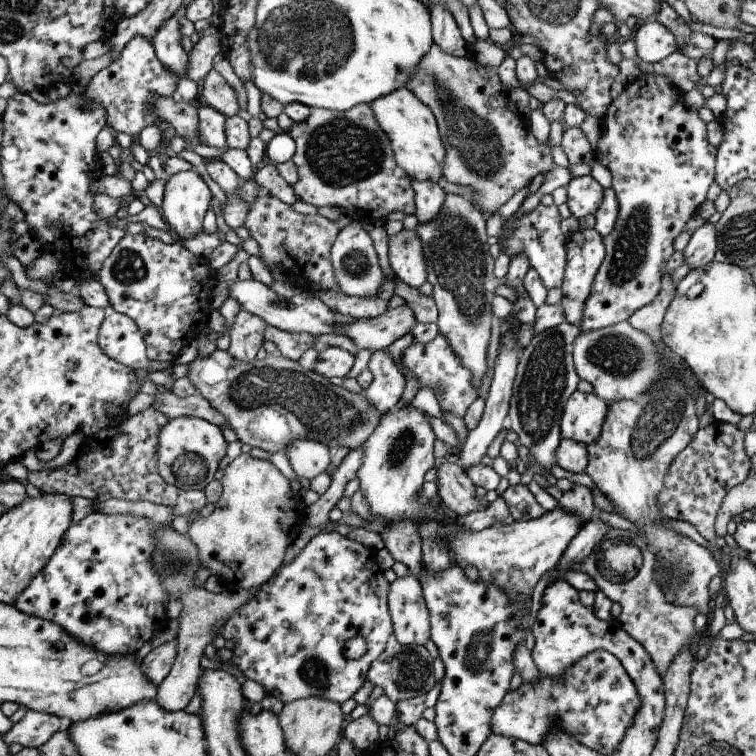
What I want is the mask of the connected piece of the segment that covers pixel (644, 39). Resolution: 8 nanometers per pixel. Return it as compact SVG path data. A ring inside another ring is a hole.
M648 20L635 33L636 56L648 64L663 61L677 51L674 34L669 31L667 26L658 21Z

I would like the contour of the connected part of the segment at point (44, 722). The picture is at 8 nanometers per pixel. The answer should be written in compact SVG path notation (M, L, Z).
M28 709L25 716L2 737L6 744L18 742L24 747L41 747L66 725L60 717Z

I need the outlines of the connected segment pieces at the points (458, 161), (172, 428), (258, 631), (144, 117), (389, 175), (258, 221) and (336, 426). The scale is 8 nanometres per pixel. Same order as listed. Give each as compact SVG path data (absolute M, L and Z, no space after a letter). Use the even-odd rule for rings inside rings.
M434 43L406 88L434 113L445 146L443 176L449 183L472 187L480 212L496 213L539 172L554 168L548 145L538 144L528 121L507 107L508 91L497 68L485 67L471 56L455 57Z
M196 417L169 419L158 435L157 465L162 478L172 486L193 492L204 491L214 480L220 460L227 454L230 444L224 439L222 429L211 422Z
M320 531L312 537L307 545L293 560L283 566L280 572L276 573L270 581L260 585L252 599L240 605L225 622L223 636L234 638L231 661L237 666L238 670L250 680L255 680L261 684L268 695L275 696L280 702L292 702L296 699L305 699L308 696L315 696L337 702L339 705L345 700L352 698L355 692L367 681L367 670L372 661L386 648L389 636L393 633L393 626L388 606L389 582L384 578L383 571L376 561L377 551L354 541L347 536L342 536L338 531ZM354 637L363 637L367 644L367 651L357 659L349 659L345 655L345 644L347 640Z
M142 35L132 36L126 42L119 57L105 69L94 75L87 84L83 95L86 101L101 103L105 108L106 124L117 132L130 134L134 141L130 150L135 161L144 166L148 152L139 141L139 134L148 125L159 125L163 120L155 113L154 102L160 97L176 96L179 76L169 71L155 55L153 41Z
M354 105L344 113L312 108L310 116L304 122L294 123L288 133L296 143L296 152L291 160L297 166L299 176L293 184L298 201L312 204L316 208L335 206L360 220L377 220L397 210L407 215L414 214L415 192L411 178L396 164L391 140L380 128L370 105Z
M265 193L265 195L257 196L249 204L249 211L248 211L248 214L246 215L243 226L244 228L248 228L248 230L250 230L251 238L254 239L259 244L259 256L261 257L261 260L266 265L271 265L272 267L275 267L276 269L281 270L283 276L288 280L288 282L294 285L298 285L303 291L310 292L310 294L312 294L313 287L317 287L320 291L338 290L338 292L341 292L337 286L337 282L335 279L335 270L334 270L332 261L330 260L331 246L336 236L338 236L338 233L340 230L340 227L336 223L333 223L331 220L324 218L324 216L320 214L306 215L303 213L298 213L294 211L289 204L282 202L279 198L273 197L272 195Z
M216 349L207 357L196 357L189 364L185 377L212 408L226 417L230 428L242 443L250 444L255 452L265 456L288 448L296 439L311 438L327 444L332 452L340 446L355 449L368 440L382 416L367 401L364 392L354 394L344 387L335 386L329 378L304 369L297 360L286 358L273 349L268 351L263 360L254 359L250 362L242 362L228 351Z

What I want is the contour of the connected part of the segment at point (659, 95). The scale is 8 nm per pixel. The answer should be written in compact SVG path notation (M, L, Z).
M641 73L635 80L624 86L623 91L617 98L610 101L610 106L606 109L606 114L601 120L602 128L598 139L595 154L599 162L606 166L612 174L612 190L614 190L618 201L618 216L613 232L602 237L605 246L605 257L593 280L593 287L590 296L586 301L580 330L591 331L601 329L608 325L615 325L622 321L628 321L630 316L639 308L650 304L660 292L661 280L666 268L666 262L670 260L675 252L673 247L676 237L685 230L686 223L697 214L700 205L706 200L706 192L708 188L715 184L715 160L717 155L717 147L708 143L706 136L706 123L700 119L698 109L685 105L685 89L680 89L667 76L656 73Z

